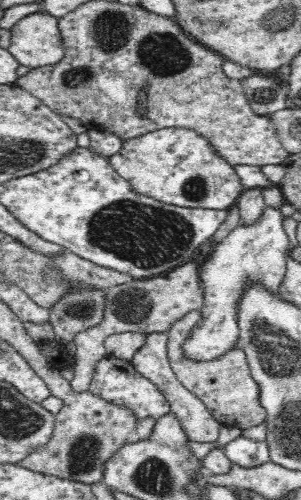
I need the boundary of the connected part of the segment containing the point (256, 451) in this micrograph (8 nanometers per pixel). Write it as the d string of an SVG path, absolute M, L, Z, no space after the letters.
M239 436L237 439L229 441L222 449L231 464L238 465L243 469L253 469L270 462L269 448L265 441L257 442Z

